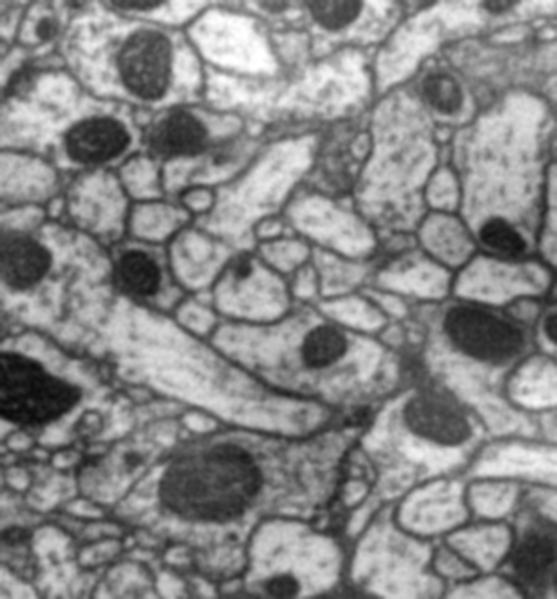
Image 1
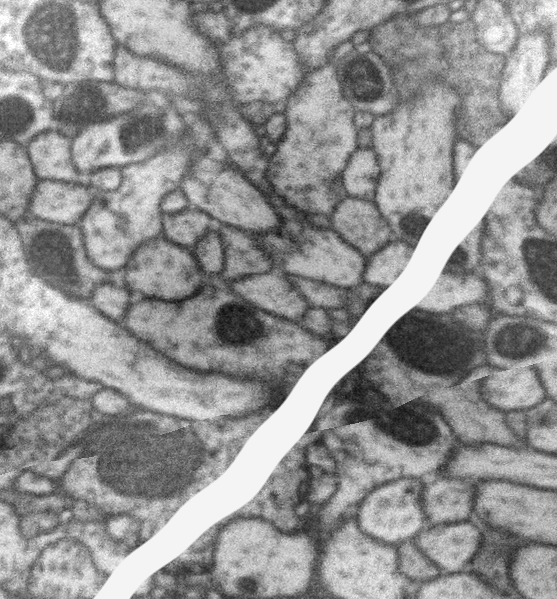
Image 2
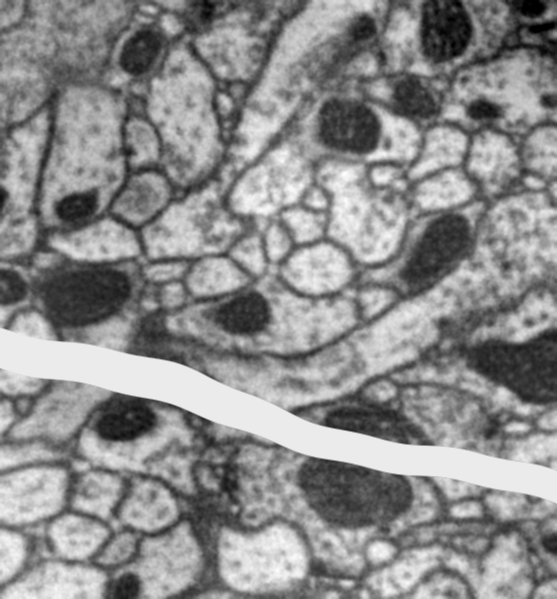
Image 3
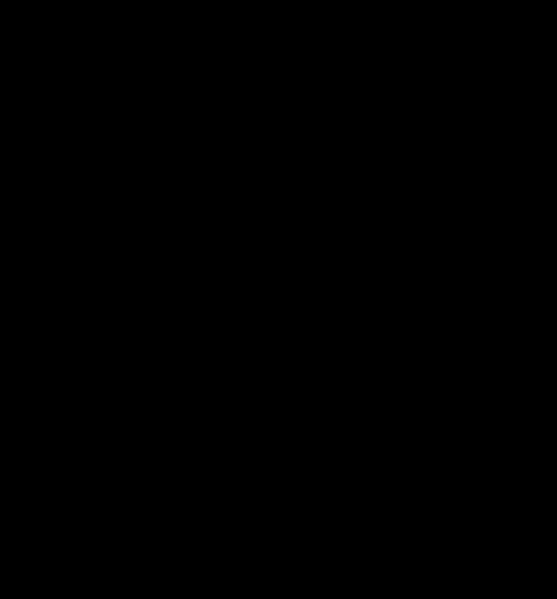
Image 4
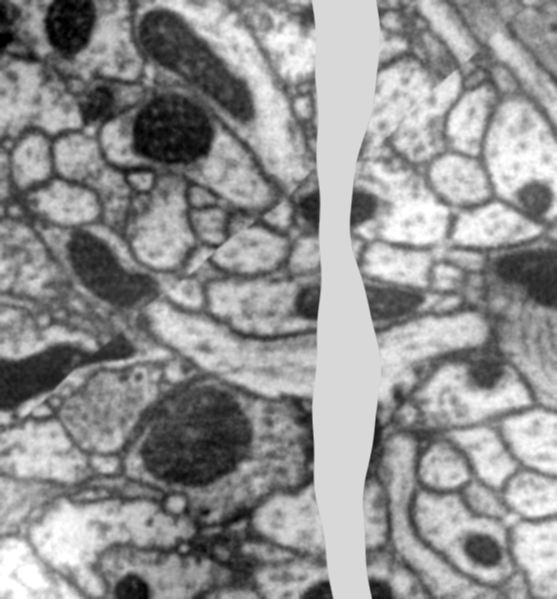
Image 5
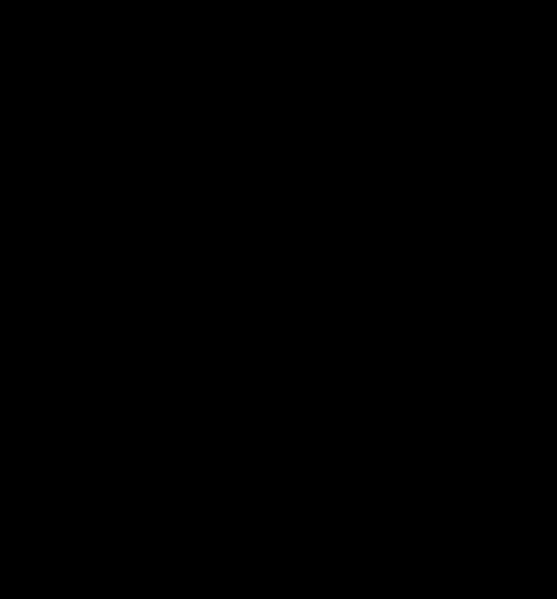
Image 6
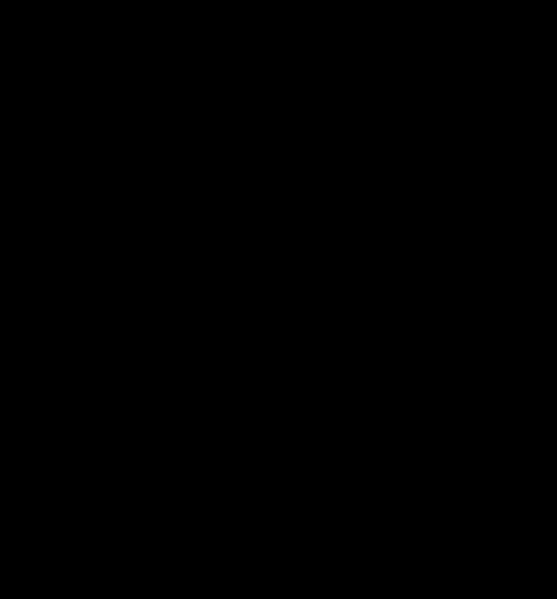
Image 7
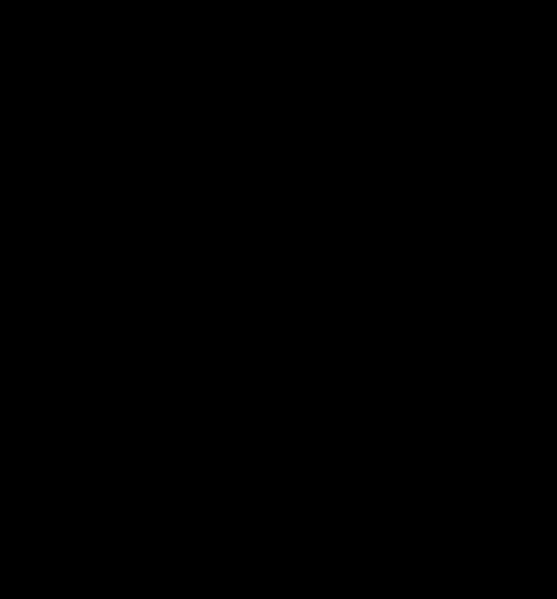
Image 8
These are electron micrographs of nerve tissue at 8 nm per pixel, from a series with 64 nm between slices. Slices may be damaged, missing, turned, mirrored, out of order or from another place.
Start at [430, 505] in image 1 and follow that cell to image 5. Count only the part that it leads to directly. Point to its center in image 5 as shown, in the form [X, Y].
[441, 469]

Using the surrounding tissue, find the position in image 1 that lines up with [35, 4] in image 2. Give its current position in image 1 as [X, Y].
[126, 29]

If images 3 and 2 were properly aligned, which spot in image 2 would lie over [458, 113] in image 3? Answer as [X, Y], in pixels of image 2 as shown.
[37, 118]

